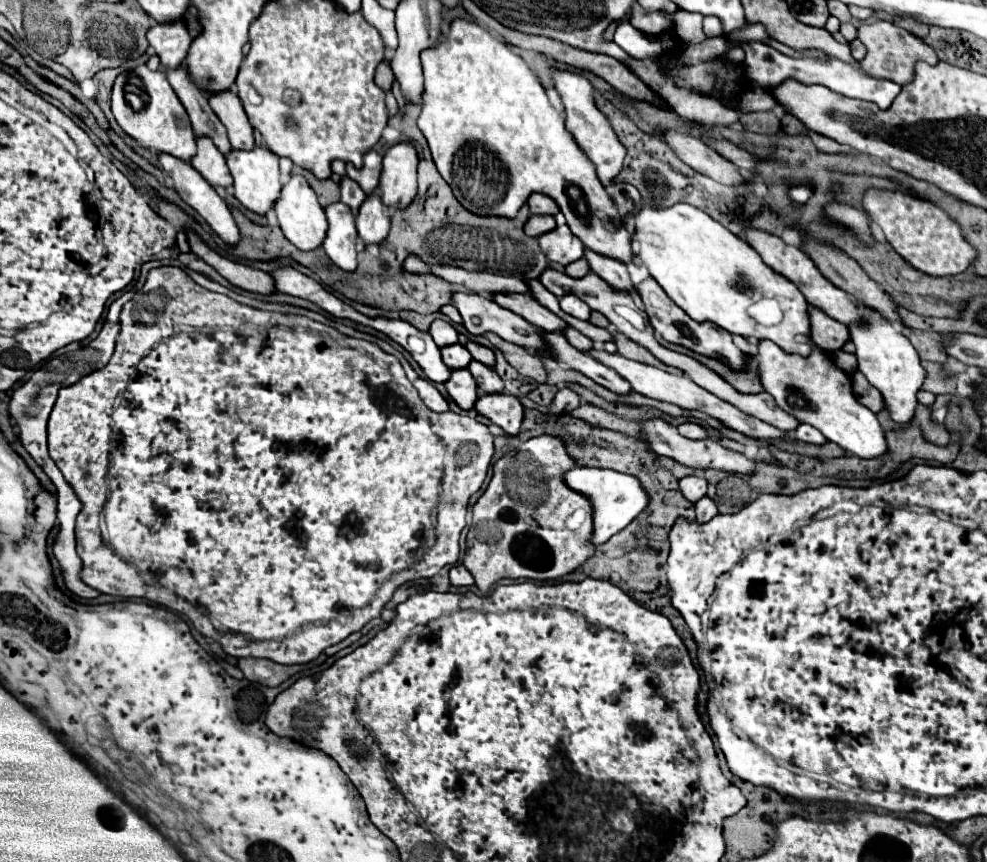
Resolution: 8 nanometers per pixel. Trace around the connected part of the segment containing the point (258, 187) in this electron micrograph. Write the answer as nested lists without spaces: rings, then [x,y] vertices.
[[[255,145],[249,151],[231,149],[227,153],[227,167],[233,175],[235,197],[255,213],[267,213],[267,209],[277,201],[277,191],[281,191],[281,177],[279,177],[279,157],[267,149],[267,145]]]

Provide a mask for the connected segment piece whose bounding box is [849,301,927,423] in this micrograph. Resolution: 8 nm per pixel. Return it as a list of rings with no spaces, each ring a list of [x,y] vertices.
[[[855,301],[861,309],[861,319],[855,325],[849,325],[851,341],[857,347],[859,371],[867,377],[867,381],[877,387],[885,399],[885,407],[891,411],[891,419],[895,423],[907,423],[913,417],[917,405],[917,391],[921,389],[927,371],[921,365],[919,353],[911,345],[911,341],[899,333],[891,321],[887,321],[879,311],[867,307],[861,301]]]

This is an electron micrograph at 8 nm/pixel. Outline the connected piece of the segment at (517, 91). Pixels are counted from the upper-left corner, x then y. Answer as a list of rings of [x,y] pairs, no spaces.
[[[453,19],[445,41],[437,41],[437,45],[425,49],[421,63],[425,89],[417,125],[429,143],[441,177],[449,183],[465,209],[481,215],[515,217],[531,193],[545,193],[559,205],[561,213],[567,217],[569,229],[585,247],[607,257],[619,257],[625,263],[631,261],[631,235],[625,229],[623,217],[601,185],[591,161],[573,139],[573,133],[567,131],[563,117],[551,105],[537,75],[507,43],[491,37],[477,21]]]

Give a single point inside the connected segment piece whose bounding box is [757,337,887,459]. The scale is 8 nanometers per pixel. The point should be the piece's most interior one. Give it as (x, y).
(813, 389)

